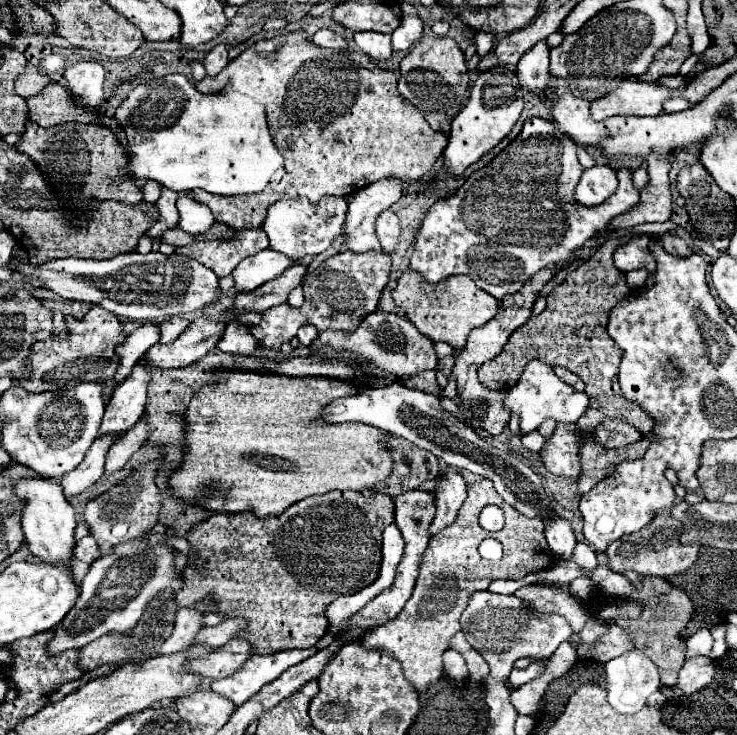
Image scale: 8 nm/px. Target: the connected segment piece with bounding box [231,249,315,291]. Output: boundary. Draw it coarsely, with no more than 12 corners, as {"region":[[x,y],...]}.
{"region":[[265,249],[243,259],[231,275],[239,291],[253,291],[291,265],[315,255],[293,261]]}

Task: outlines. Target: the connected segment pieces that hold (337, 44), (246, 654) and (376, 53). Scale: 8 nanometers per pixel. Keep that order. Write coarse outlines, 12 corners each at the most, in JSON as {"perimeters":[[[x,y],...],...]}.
{"perimeters":[[[319,29],[311,39],[319,47],[347,49],[339,33]],[[233,639],[215,655],[191,663],[191,671],[221,679],[239,671],[251,643]],[[361,31],[353,35],[357,47],[375,61],[393,55],[391,37]]]}

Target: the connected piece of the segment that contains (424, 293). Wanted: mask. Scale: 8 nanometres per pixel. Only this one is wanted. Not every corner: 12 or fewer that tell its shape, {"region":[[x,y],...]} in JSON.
{"region":[[407,271],[391,295],[435,343],[465,347],[501,309],[467,275]]}

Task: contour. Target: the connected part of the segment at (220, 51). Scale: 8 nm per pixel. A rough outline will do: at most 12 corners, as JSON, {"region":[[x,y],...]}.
{"region":[[215,45],[203,59],[207,75],[229,63],[227,47]]}

